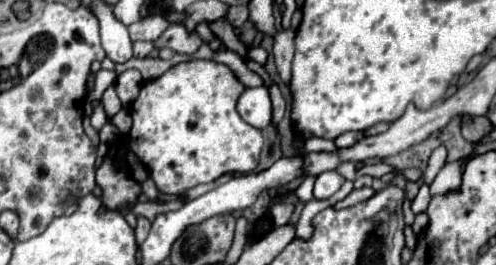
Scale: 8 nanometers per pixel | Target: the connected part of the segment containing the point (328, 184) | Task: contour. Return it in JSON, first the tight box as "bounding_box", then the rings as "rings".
{"bounding_box":[315,171,345,199],"rings":[[[325,171],[317,177],[315,181],[315,197],[317,199],[327,199],[333,193],[339,191],[339,187],[345,183],[345,179],[337,171]]]}

